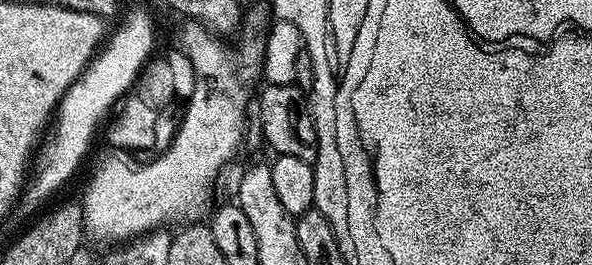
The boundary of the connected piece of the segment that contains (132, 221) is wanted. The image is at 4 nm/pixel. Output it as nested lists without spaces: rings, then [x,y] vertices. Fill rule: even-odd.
[[[189,22],[186,25],[181,32],[179,48],[193,67],[195,90],[184,105],[185,117],[182,118],[169,149],[162,156],[154,155],[152,157],[154,160],[150,164],[141,164],[138,168],[132,168],[125,160],[105,160],[94,170],[93,177],[85,188],[85,200],[83,199],[85,231],[90,237],[94,236],[97,240],[113,240],[109,242],[126,242],[169,226],[165,224],[176,225],[184,220],[200,221],[214,203],[212,200],[213,194],[215,196],[217,175],[223,166],[233,162],[237,156],[237,147],[245,136],[245,111],[248,108],[250,111],[251,108],[251,96],[249,100],[249,92],[245,89],[245,76],[251,75],[260,65],[262,45],[260,43],[243,45],[241,60],[237,60],[235,53],[225,49],[226,41],[218,38],[208,28],[196,22]]]

